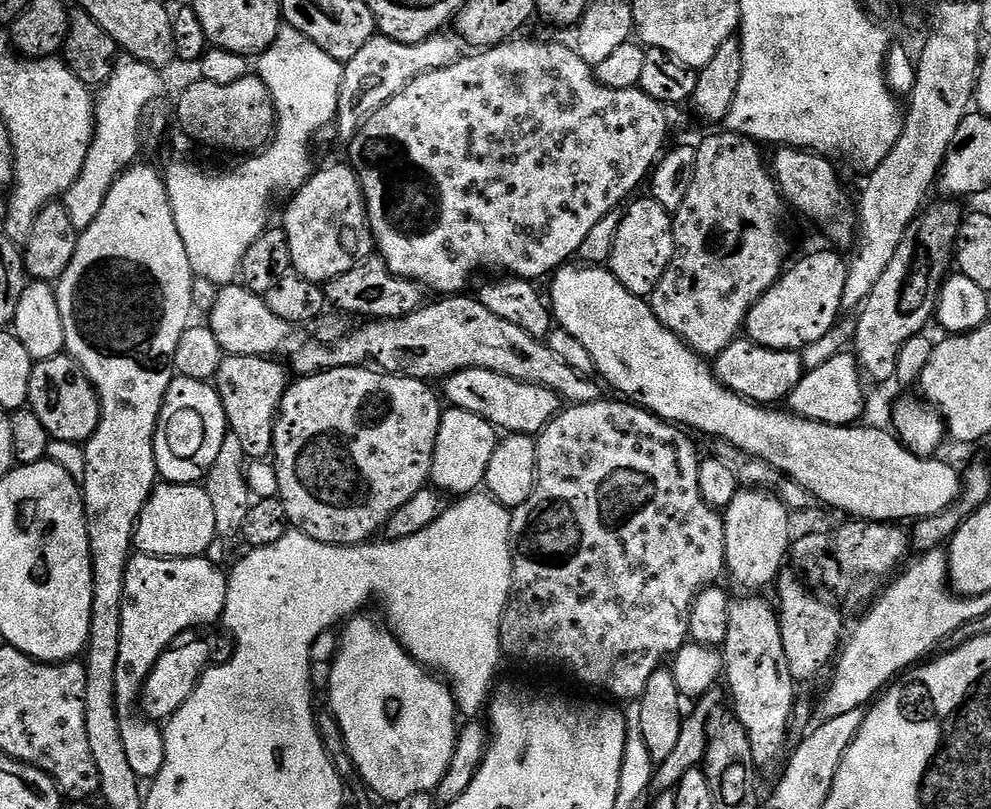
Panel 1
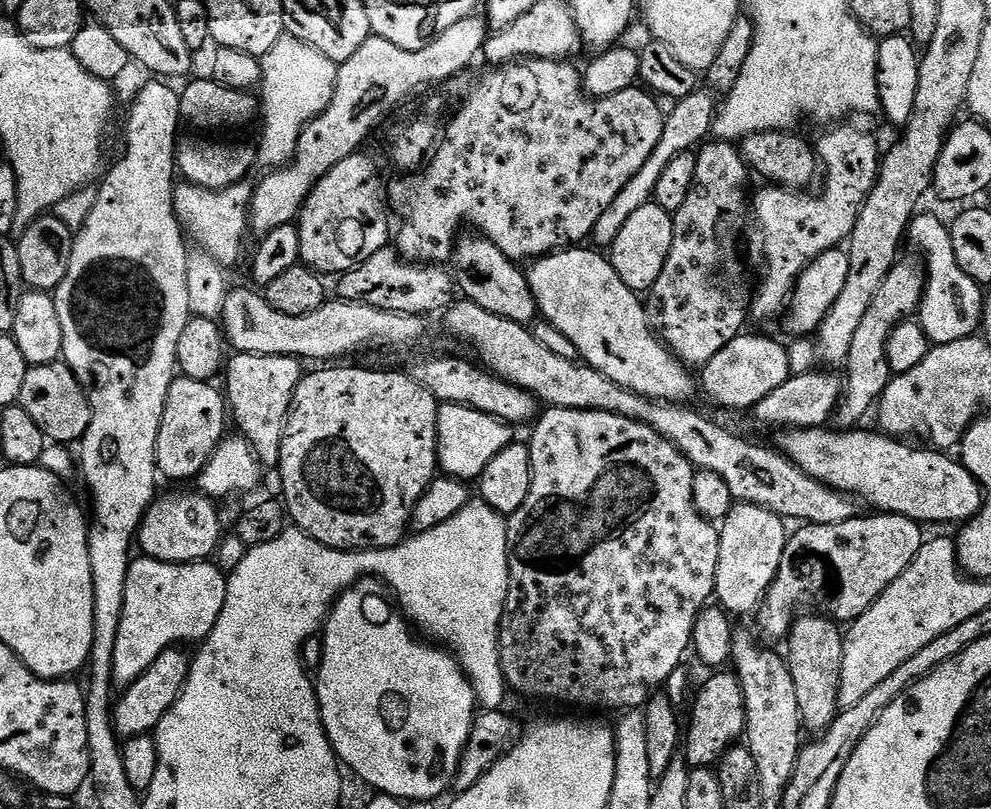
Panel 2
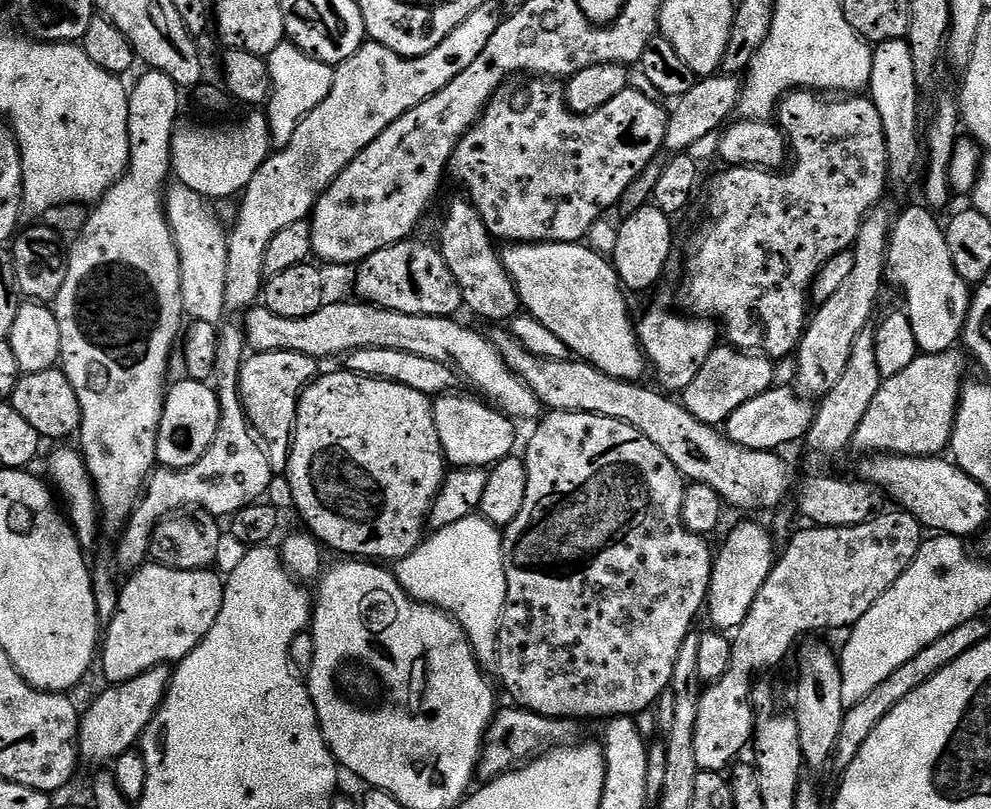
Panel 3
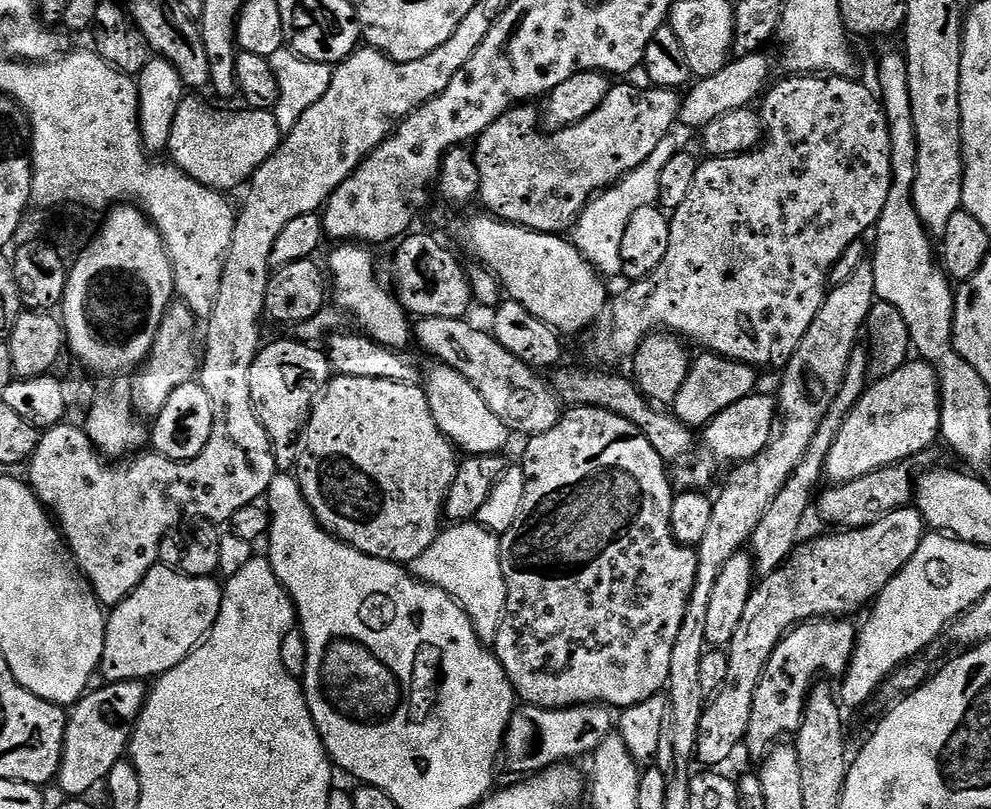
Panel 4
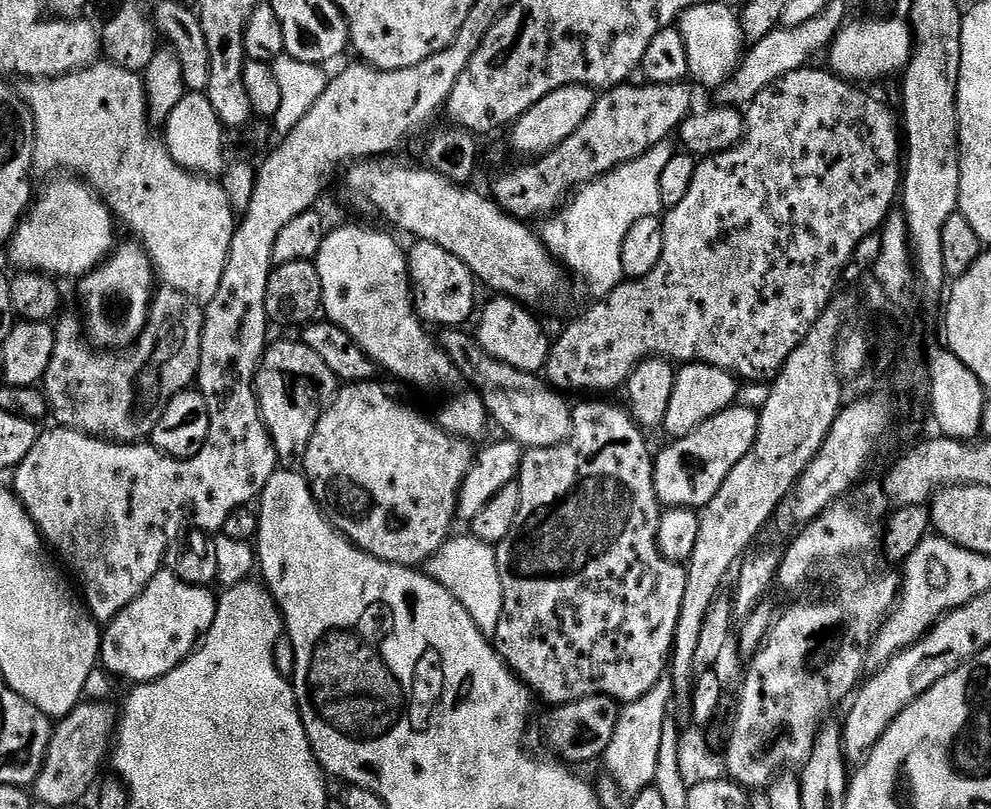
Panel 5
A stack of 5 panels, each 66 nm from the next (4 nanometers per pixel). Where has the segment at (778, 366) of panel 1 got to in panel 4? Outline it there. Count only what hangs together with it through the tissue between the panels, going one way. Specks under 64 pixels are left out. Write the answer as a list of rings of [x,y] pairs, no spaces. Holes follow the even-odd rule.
[[[705,351],[688,365],[686,382],[682,382],[682,390],[678,390],[678,398],[674,405],[674,415],[683,424],[693,430],[703,429],[722,410],[734,406],[734,402],[742,402],[742,398],[756,392],[758,379],[757,369],[748,364],[739,364],[737,360],[728,360],[724,356],[715,356],[713,352]]]

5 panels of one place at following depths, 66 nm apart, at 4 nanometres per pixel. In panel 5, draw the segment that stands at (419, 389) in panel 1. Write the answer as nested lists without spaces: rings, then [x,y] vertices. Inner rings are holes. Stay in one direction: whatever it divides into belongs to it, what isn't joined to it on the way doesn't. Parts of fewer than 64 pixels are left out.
[[[373,378],[364,381],[362,384],[344,384],[337,391],[336,397],[329,404],[327,410],[322,414],[314,434],[310,438],[310,446],[306,450],[302,461],[302,471],[304,477],[308,479],[308,485],[314,497],[320,504],[320,509],[324,511],[333,526],[342,533],[352,544],[358,546],[366,554],[378,558],[382,562],[391,564],[401,564],[404,568],[423,565],[432,555],[447,542],[453,535],[452,524],[457,523],[456,503],[462,482],[470,470],[474,459],[474,448],[467,439],[461,439],[455,435],[449,435],[436,422],[431,415],[423,416],[412,404],[404,401],[404,396],[395,388],[397,385],[379,384],[379,379]]]

